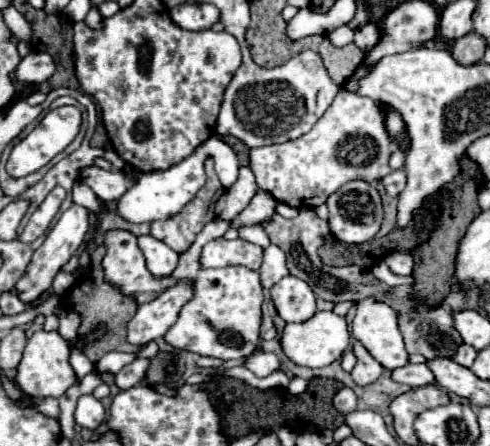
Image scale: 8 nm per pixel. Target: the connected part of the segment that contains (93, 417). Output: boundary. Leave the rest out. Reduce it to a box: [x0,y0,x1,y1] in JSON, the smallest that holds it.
[75,394,105,430]

